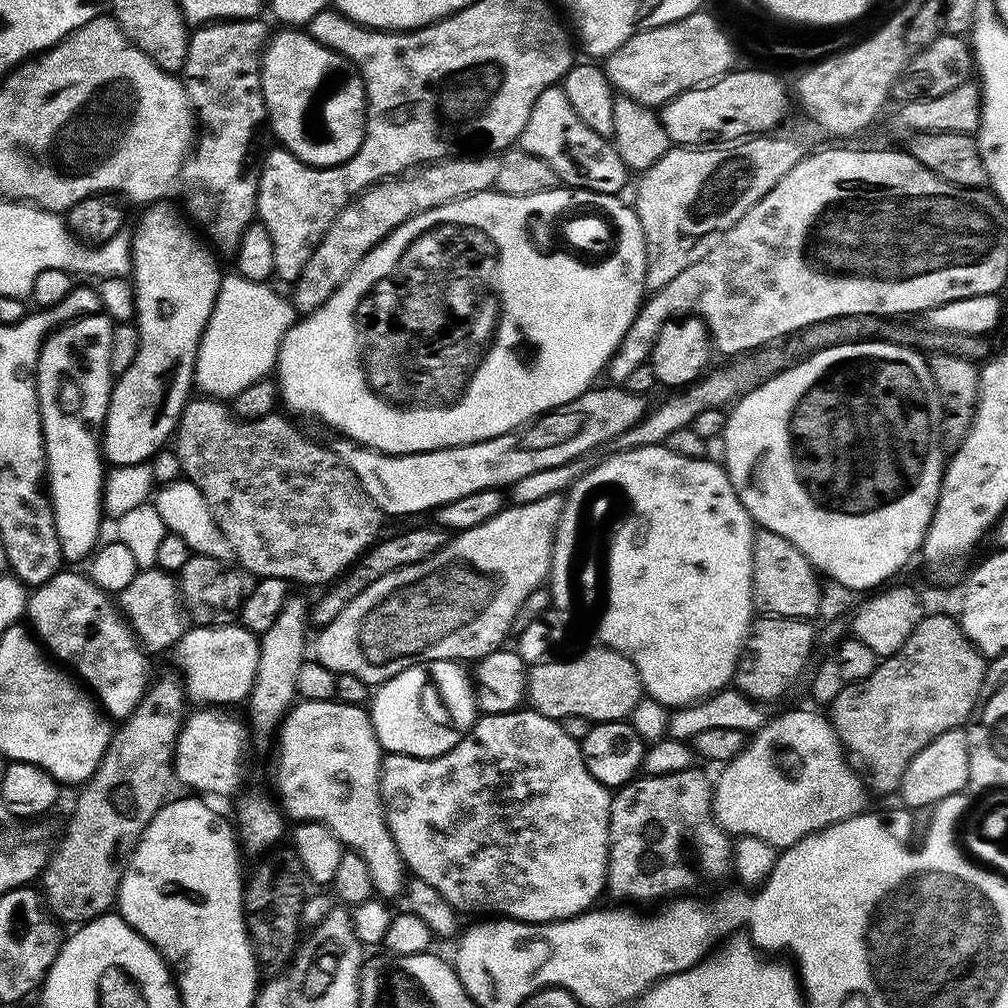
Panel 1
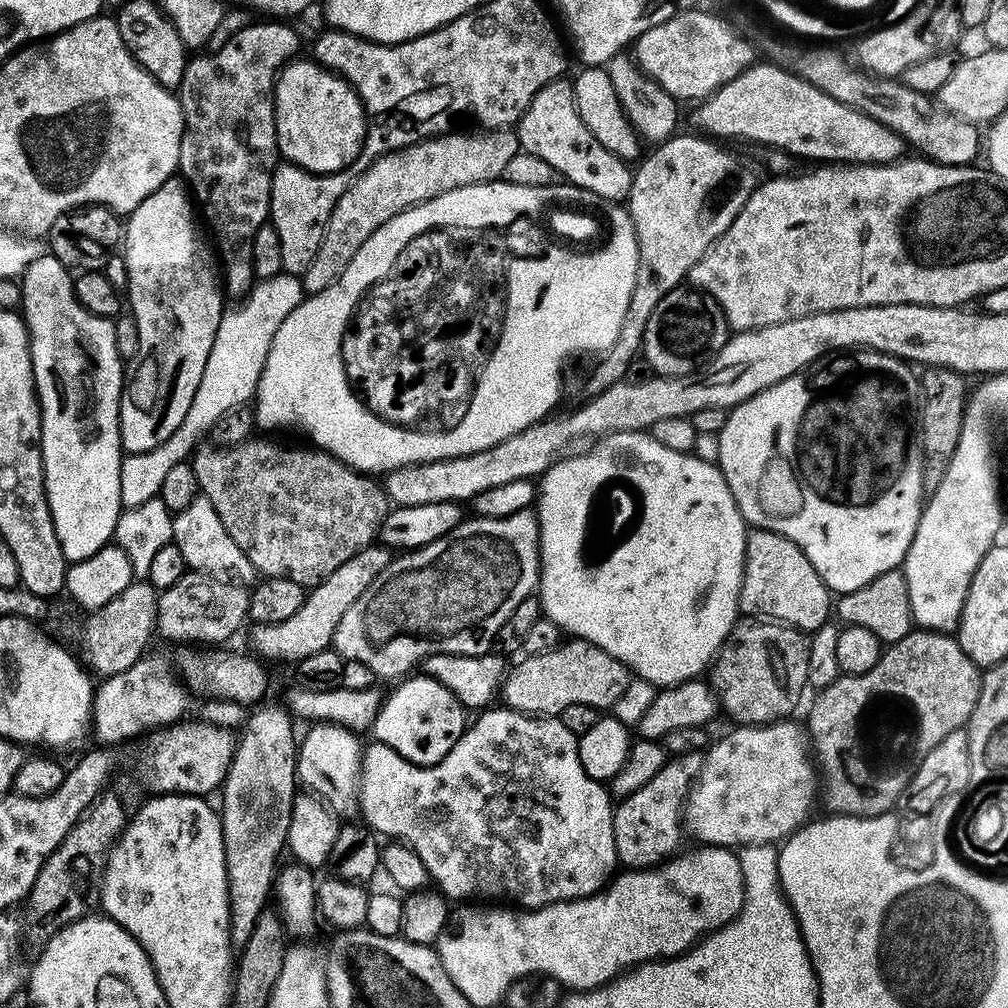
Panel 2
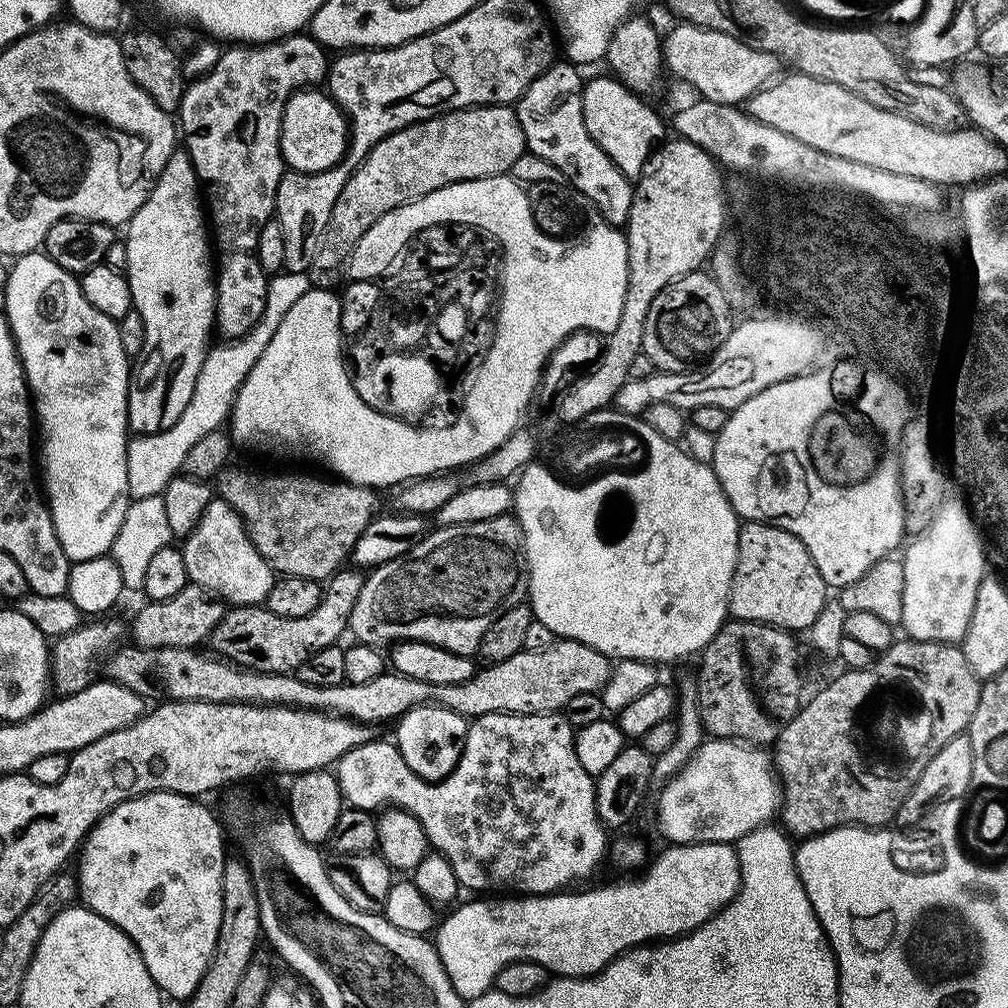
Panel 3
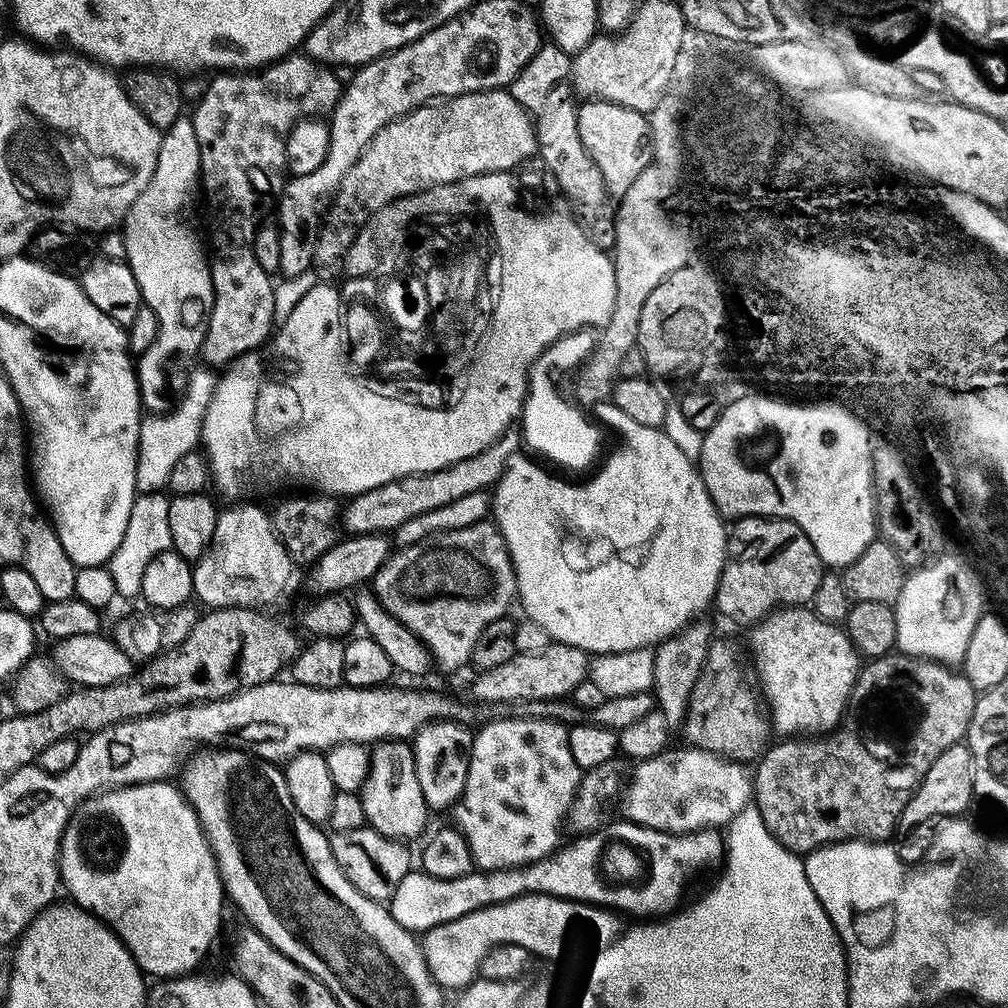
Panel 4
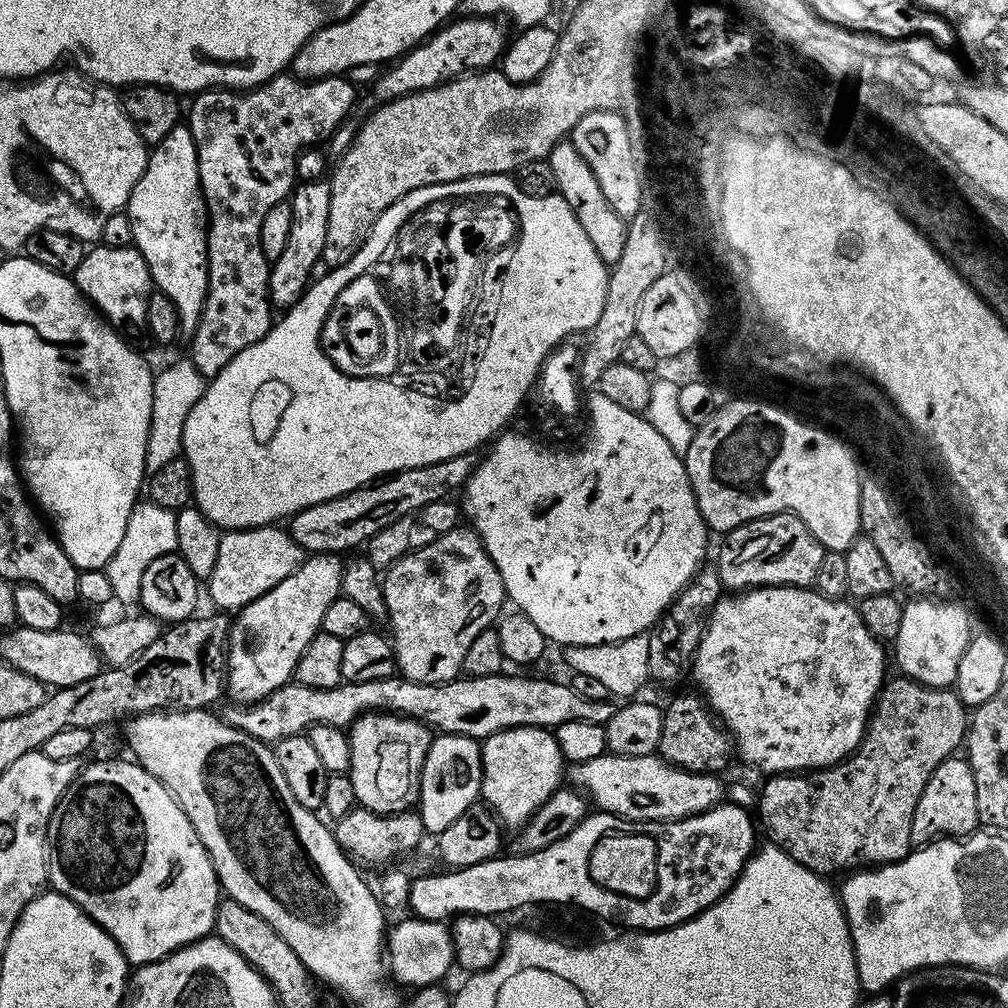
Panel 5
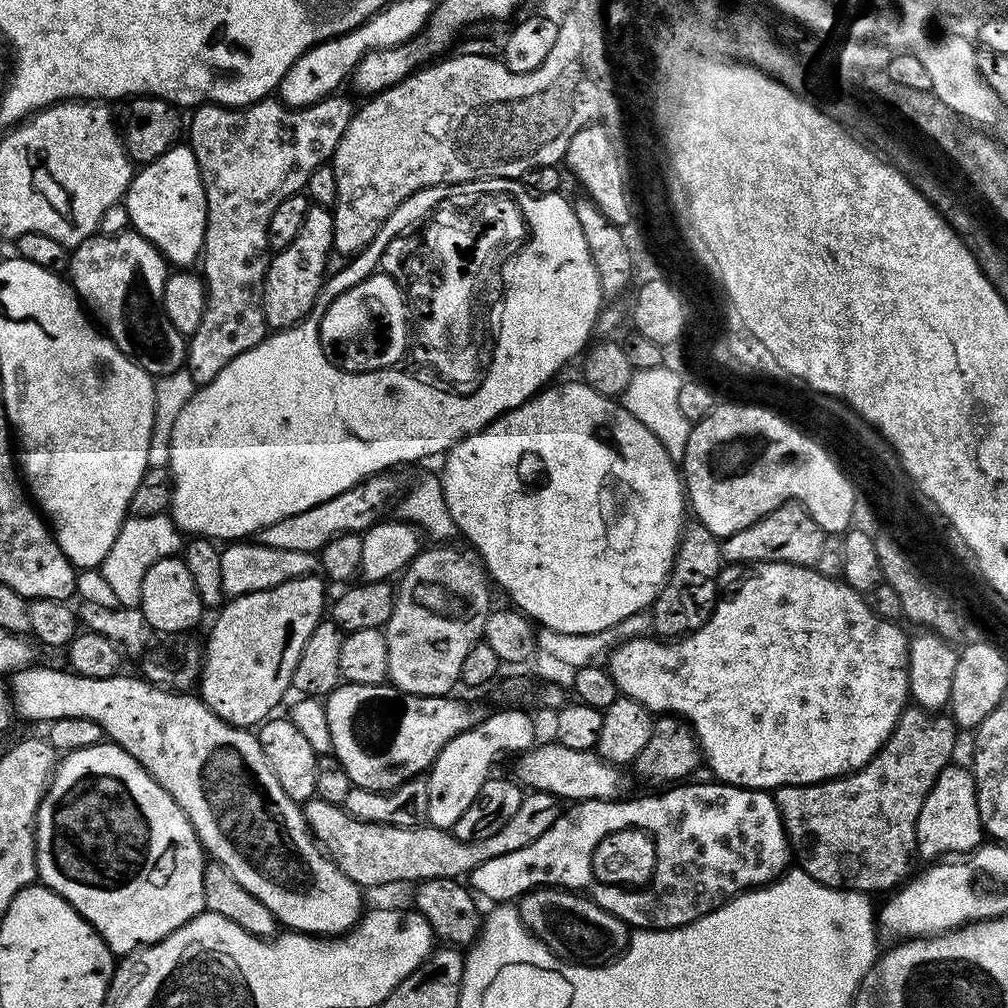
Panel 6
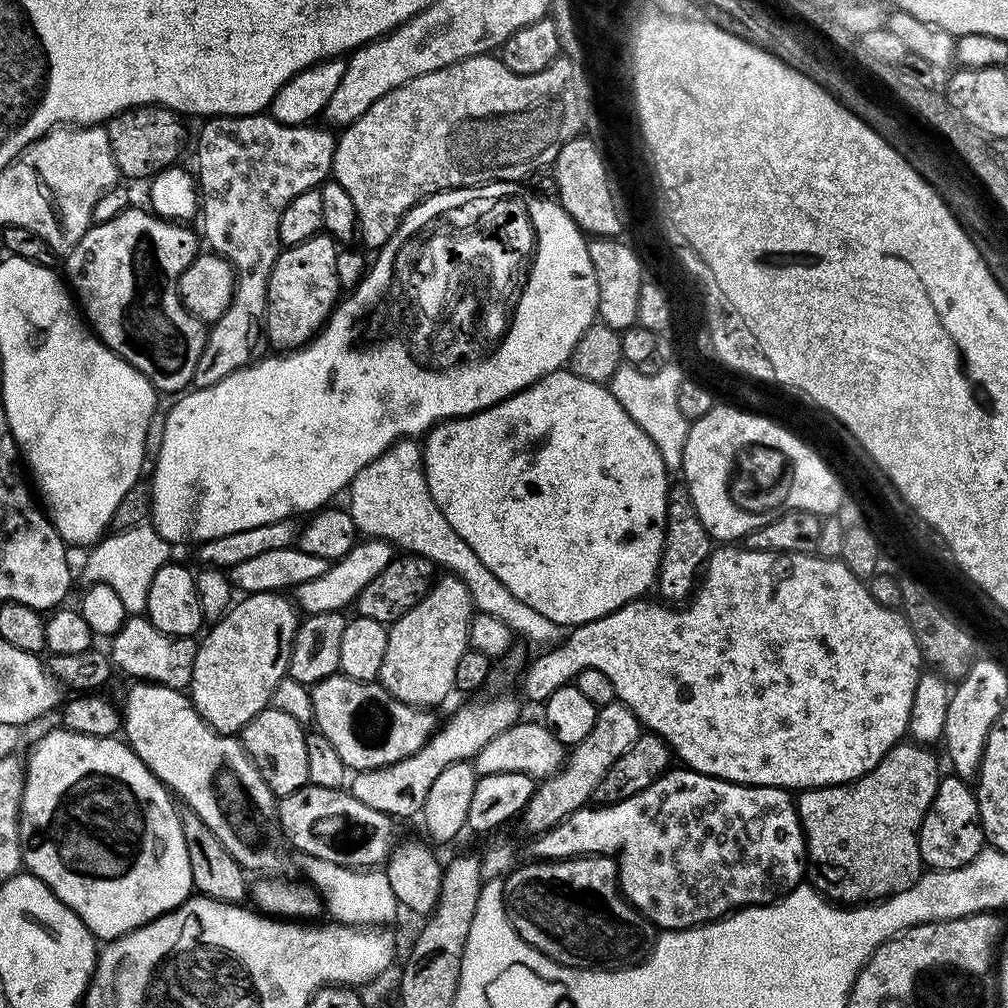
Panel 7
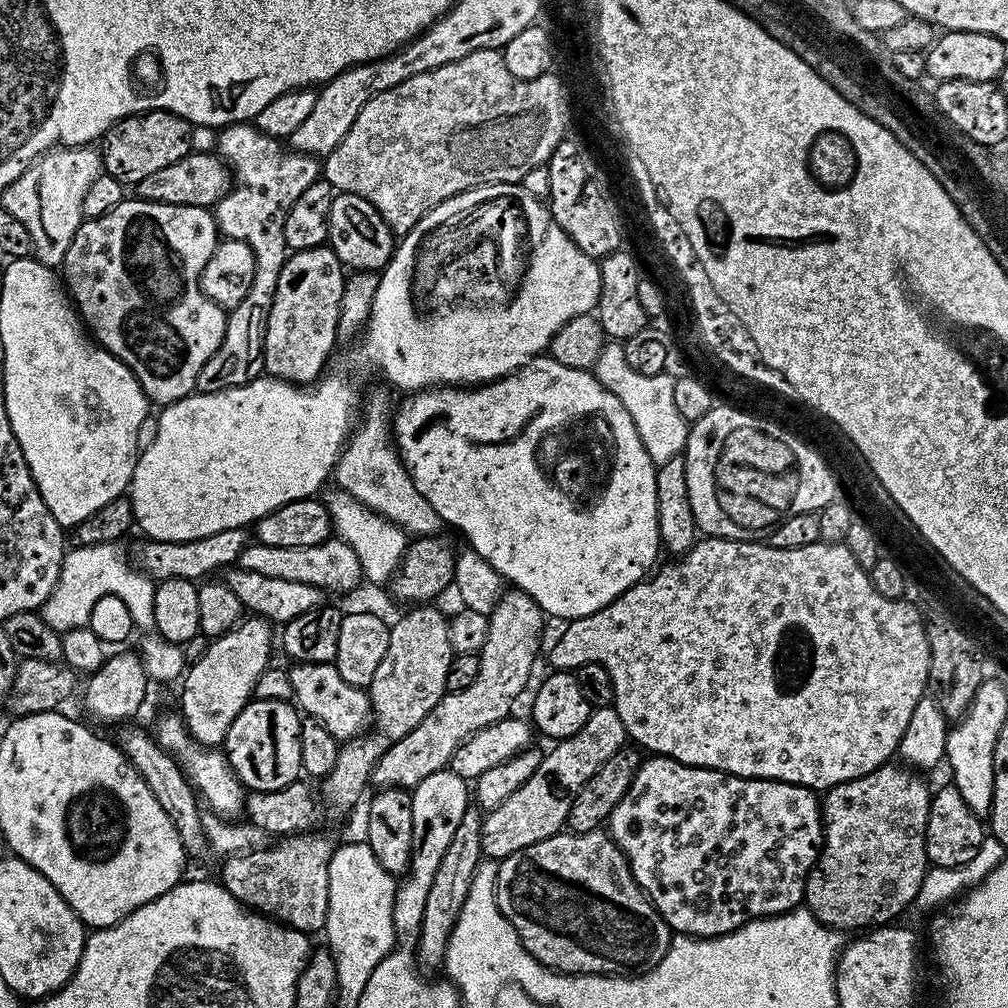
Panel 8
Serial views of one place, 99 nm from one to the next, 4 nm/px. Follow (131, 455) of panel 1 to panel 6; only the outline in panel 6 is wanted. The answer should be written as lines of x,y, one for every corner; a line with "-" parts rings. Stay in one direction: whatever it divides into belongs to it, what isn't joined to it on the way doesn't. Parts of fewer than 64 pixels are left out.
177,142
166,154
143,165
133,175
123,204
132,219
131,227
161,252
169,265
184,270
201,259
208,211
204,183
198,170
194,150
184,142

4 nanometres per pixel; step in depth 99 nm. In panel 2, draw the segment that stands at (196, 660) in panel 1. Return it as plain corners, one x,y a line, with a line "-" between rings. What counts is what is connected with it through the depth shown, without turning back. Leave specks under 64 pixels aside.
145,654
140,657
138,662
134,662
134,666
130,666
130,670
122,670
122,674
105,676
99,681
92,697
90,732
93,737
96,735
104,743
101,745
120,744
123,740
134,739
139,732
145,731
144,733
147,733
157,726
167,726
185,719
186,713
184,711
187,710
188,699
190,699
185,685
177,679
174,672
172,674
171,670
168,669
167,662
162,657
152,655

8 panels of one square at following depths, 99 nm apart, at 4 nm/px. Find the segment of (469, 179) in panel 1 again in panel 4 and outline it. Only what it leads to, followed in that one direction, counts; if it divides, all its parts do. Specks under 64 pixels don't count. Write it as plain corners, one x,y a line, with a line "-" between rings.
491,88
485,92
449,96
443,102
423,104
382,126
382,130
378,130
378,134
374,134
372,141
364,147
358,162
350,166
320,226
318,246
314,246
316,264
322,266
335,260
343,261
356,241
357,231
398,200
417,196
442,184
457,184
470,176
485,176
488,172
511,173
523,160
531,160
536,155
536,126
532,123
532,113
513,98
511,91

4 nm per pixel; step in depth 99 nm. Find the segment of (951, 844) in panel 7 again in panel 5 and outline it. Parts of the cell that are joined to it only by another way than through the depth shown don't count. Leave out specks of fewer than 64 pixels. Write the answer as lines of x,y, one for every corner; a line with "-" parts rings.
963,755
946,757
942,766
930,774
918,806
914,806
914,822
910,822
910,838
913,845
931,844
941,838
963,838
981,827
978,814
978,786
974,786
974,770

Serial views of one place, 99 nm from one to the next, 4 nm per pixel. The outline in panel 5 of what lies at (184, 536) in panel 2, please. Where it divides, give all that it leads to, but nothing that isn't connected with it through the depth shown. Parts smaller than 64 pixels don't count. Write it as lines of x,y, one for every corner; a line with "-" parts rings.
283,527
237,528
228,530
220,537
218,562
214,562
214,574
206,582
206,596
217,604
217,609
239,610
254,598
274,590
282,578
290,578
294,570
304,563
306,553
294,542
294,538

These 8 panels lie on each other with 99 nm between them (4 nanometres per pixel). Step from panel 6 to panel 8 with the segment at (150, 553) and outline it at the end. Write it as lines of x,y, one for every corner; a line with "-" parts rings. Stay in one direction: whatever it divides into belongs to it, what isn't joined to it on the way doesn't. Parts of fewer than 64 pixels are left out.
119,543
95,544
73,547
73,552
72,549
65,551
60,577
42,609
44,621
48,625
61,634
75,628
83,628
90,618
90,610
94,610
94,602
98,602
98,598
113,596
126,602
132,623
141,633
156,632
154,622
156,584
151,577
130,563
129,553
127,551
124,553
120,547

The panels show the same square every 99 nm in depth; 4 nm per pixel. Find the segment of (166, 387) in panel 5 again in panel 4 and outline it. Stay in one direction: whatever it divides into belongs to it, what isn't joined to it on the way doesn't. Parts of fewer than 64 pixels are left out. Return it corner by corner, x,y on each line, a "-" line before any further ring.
197,366
188,375
186,390
176,401
171,412
148,414
140,421
138,434
138,454
136,455
136,491
159,492
165,487
170,478
171,468
185,454
197,451
200,444
202,422
206,418
208,403
216,393
218,376
211,367

